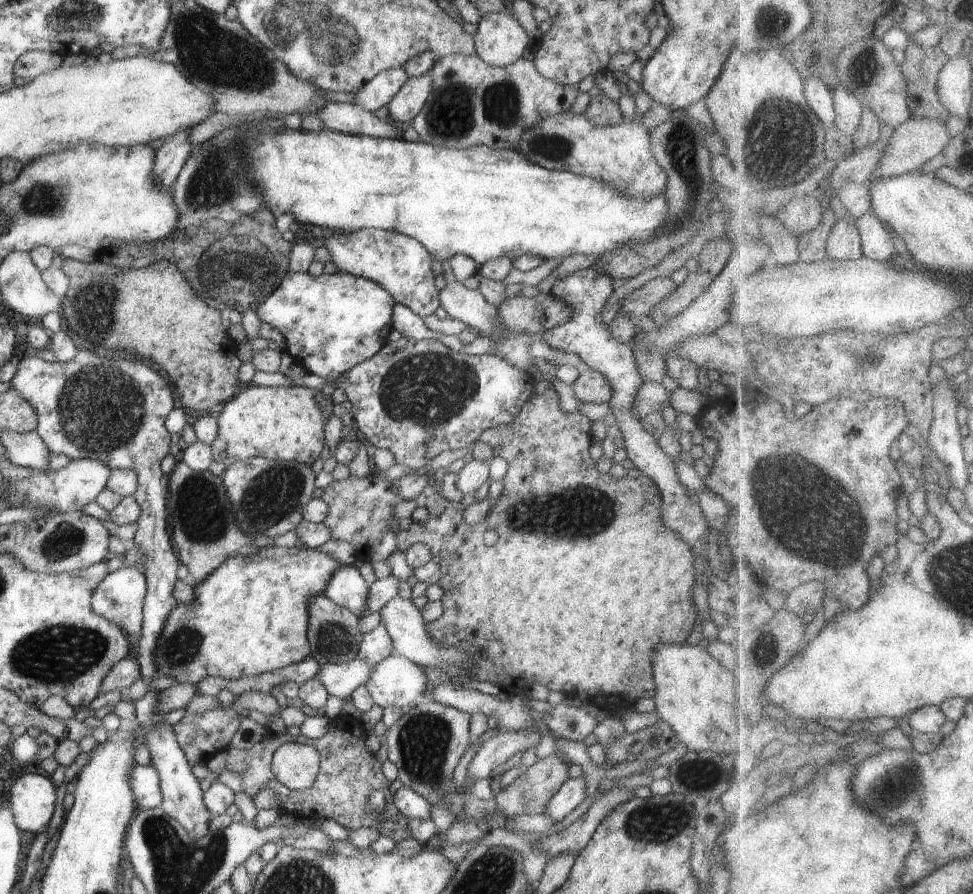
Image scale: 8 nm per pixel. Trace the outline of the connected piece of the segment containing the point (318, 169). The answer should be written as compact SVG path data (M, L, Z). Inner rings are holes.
M280 128L280 130L266 130L262 134L252 132L252 136L248 136L252 140L246 142L246 156L250 156L248 166L252 166L248 170L248 174L252 174L258 182L258 186L262 188L262 194L268 202L268 210L280 210L283 212L292 212L294 220L300 223L312 224L314 229L320 230L322 233L327 231L342 231L354 232L360 229L382 229L388 232L402 233L403 235L418 240L424 248L428 250L433 259L438 259L442 262L452 258L453 255L462 254L469 256L475 260L478 265L484 264L487 260L500 257L508 257L511 261L518 256L524 254L534 254L540 258L566 258L576 254L594 254L594 256L603 256L630 242L638 242L642 240L650 240L654 238L656 230L660 230L670 214L670 204L666 200L664 193L658 196L648 198L632 198L626 196L618 190L614 190L612 186L600 182L600 180L592 180L592 178L584 178L584 176L576 176L570 172L560 172L557 170L548 170L543 166L532 164L526 156L519 151L504 149L490 149L484 145L473 146L465 149L442 148L434 146L430 143L411 142L401 138L380 138L380 136L358 136L352 134L338 133L328 131L326 129L320 132L300 130L291 130L290 128Z

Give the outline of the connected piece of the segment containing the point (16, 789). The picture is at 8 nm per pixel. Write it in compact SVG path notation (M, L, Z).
M27 769L10 788L10 808L16 826L34 835L46 832L56 810L56 791L49 774Z

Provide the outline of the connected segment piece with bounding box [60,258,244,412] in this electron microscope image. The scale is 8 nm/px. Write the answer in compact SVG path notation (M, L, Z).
M63 258L61 269L70 278L70 286L63 296L60 311L65 327L74 332L71 338L74 338L80 352L96 352L97 347L102 347L111 352L120 351L126 356L130 356L130 352L140 354L136 358L166 371L170 376L184 410L210 412L243 389L244 385L238 380L238 370L243 362L237 356L237 344L233 343L227 329L222 326L223 312L205 303L171 262L159 260L144 268L129 269L114 268L98 260L84 263Z

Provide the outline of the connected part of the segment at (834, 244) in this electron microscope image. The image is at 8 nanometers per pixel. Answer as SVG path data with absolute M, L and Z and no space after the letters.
M848 213L835 226L828 244L830 259L858 260L865 256L862 233L858 228L858 219Z

